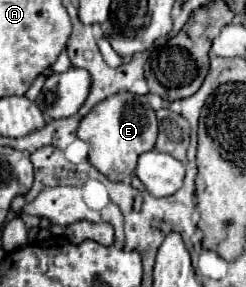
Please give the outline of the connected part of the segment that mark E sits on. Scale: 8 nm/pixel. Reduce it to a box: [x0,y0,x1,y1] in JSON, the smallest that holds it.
[77,92,157,182]

